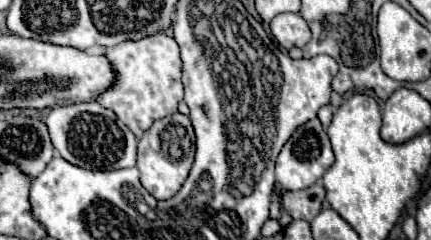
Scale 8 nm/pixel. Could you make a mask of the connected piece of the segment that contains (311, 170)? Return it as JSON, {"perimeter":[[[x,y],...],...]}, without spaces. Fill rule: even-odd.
{"perimeter":[[[310,119],[308,123],[300,125],[296,133],[286,141],[278,159],[276,159],[276,181],[282,189],[300,191],[308,185],[314,185],[324,177],[324,173],[334,165],[334,153],[330,147],[330,139],[318,119]]]}

